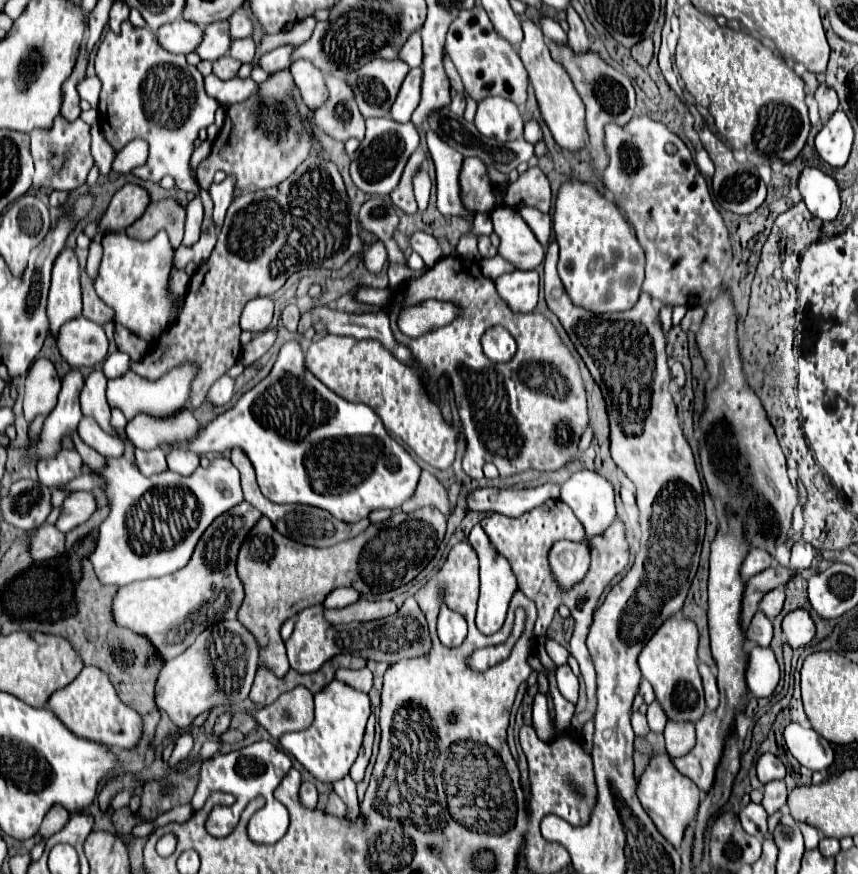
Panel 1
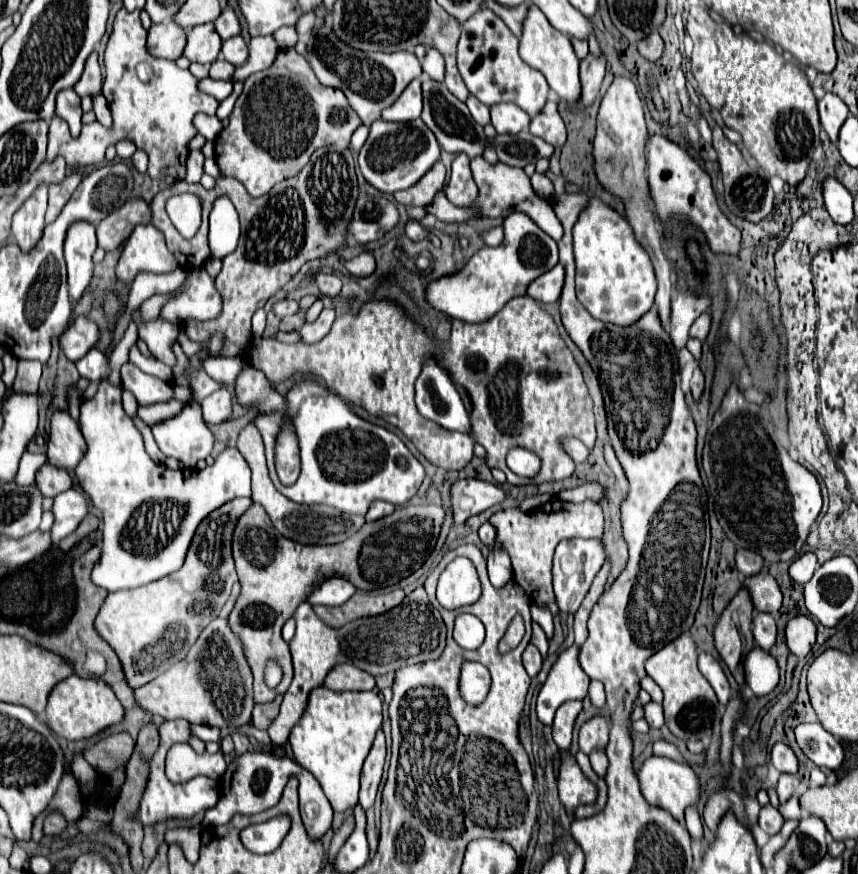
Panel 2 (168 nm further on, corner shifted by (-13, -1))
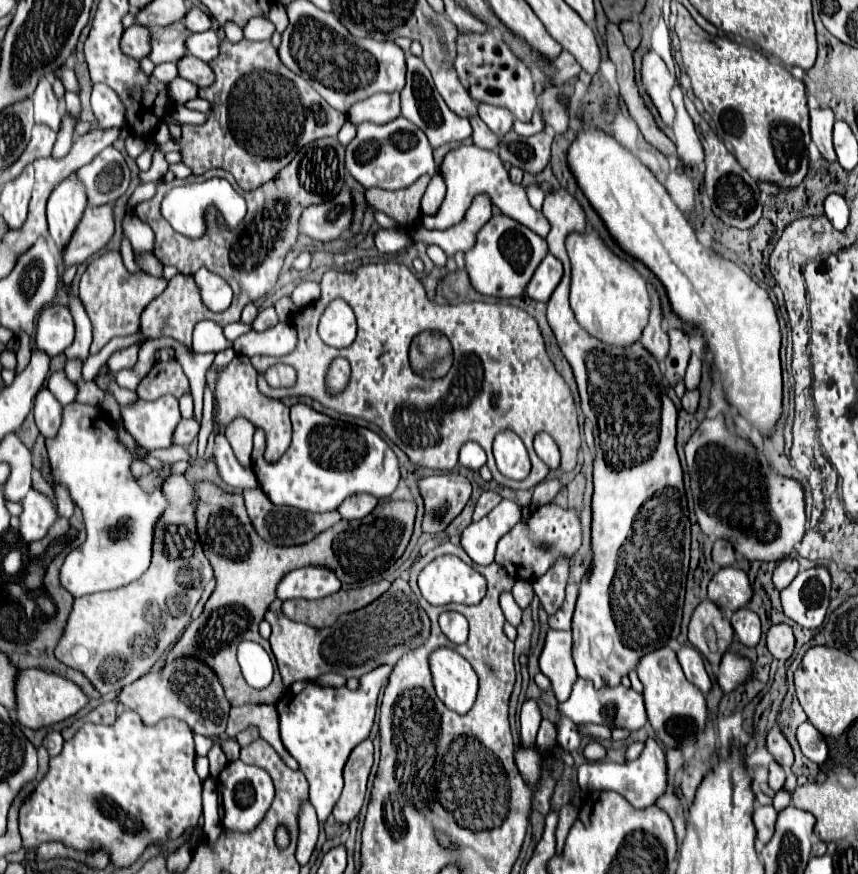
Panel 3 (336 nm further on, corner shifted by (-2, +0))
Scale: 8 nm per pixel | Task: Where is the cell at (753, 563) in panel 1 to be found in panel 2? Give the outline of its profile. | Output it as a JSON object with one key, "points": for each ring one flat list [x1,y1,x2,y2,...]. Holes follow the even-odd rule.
{"points":[[739,549,737,555,735,555,735,561,737,561,737,569,739,569,745,577,757,575,757,573,763,571,763,567,765,567,763,557,759,557,759,553,749,551,749,549]]}

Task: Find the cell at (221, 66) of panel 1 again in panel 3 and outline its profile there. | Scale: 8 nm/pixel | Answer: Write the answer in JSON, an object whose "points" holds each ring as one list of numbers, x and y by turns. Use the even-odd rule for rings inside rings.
{"points":[[182,56,178,60,178,76,184,80,190,80,198,88,208,86,214,80,214,72,208,68,208,64,202,60,196,60,194,56]]}

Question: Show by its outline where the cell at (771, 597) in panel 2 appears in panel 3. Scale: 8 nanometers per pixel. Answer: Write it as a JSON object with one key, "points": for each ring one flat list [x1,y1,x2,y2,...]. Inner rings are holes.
{"points":[[720,568,708,582,708,600,712,600,720,610,738,610,752,598,752,588,744,570]]}

